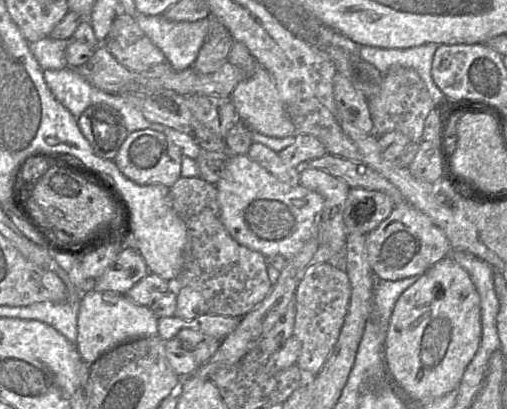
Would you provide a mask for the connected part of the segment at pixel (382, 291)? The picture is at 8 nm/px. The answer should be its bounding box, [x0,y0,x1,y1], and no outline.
[372,275,420,336]

